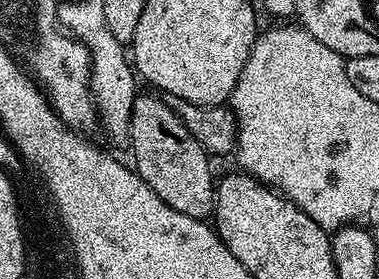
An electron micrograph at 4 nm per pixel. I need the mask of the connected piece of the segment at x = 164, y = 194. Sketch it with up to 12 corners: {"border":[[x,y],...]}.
{"border":[[157,93],[138,94],[127,143],[171,209],[208,220],[208,151]]}

